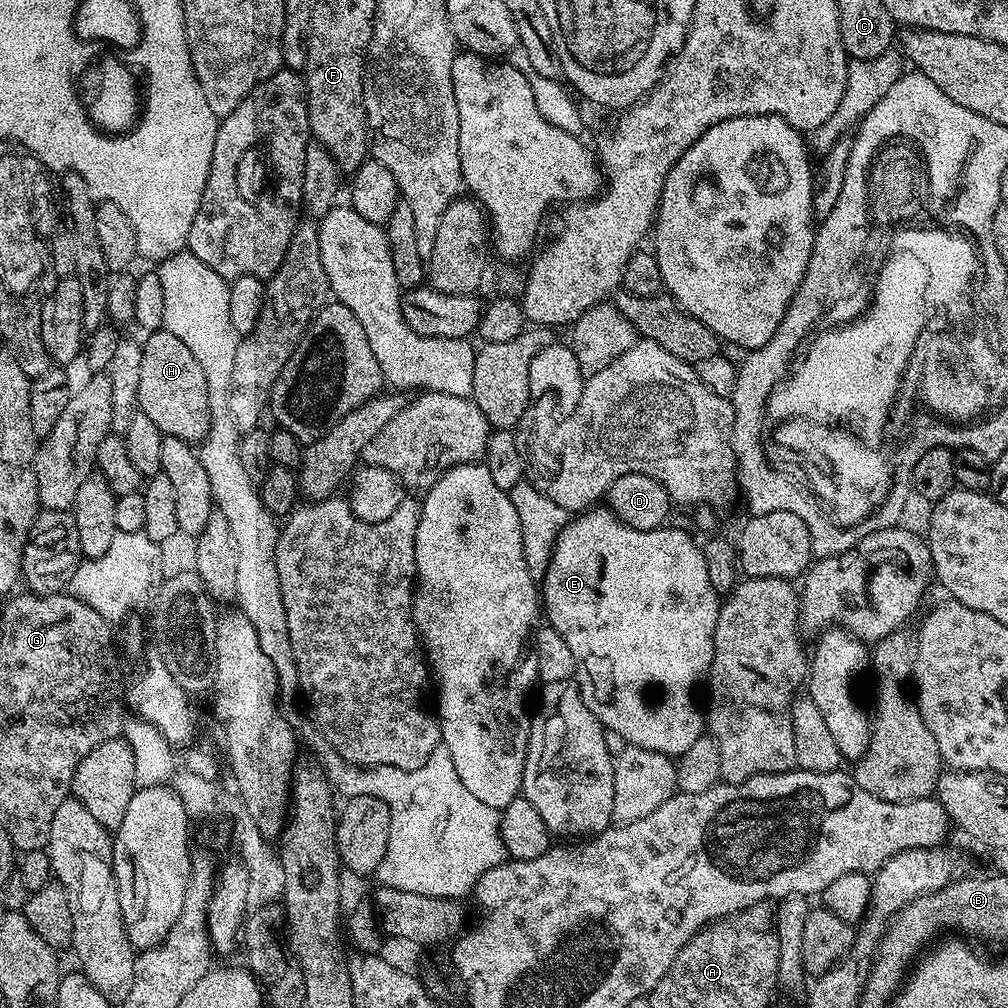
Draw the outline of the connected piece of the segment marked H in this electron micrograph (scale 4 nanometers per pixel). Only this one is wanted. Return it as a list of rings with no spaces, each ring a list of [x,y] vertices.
[[[166,331],[147,333],[146,339],[142,344],[142,375],[138,381],[138,408],[139,411],[146,414],[146,418],[150,418],[150,422],[154,422],[154,426],[158,426],[158,430],[166,436],[174,438],[182,438],[182,442],[196,446],[203,440],[210,428],[210,398],[206,394],[206,374],[202,374],[202,366],[198,366],[198,361],[194,358],[194,354],[190,354],[190,349],[182,343],[182,338],[174,338],[174,334]]]

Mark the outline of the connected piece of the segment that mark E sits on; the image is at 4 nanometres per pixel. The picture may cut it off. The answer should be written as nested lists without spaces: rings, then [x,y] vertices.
[[[593,506],[579,513],[575,518],[569,519],[562,534],[558,534],[542,581],[543,615],[545,617],[548,615],[547,623],[554,630],[558,630],[558,634],[562,634],[566,646],[570,646],[570,651],[574,653],[576,663],[574,680],[580,689],[581,698],[588,703],[588,709],[600,719],[607,731],[622,734],[622,738],[629,746],[654,750],[658,754],[666,754],[673,758],[686,754],[686,750],[690,750],[690,746],[694,746],[694,742],[698,742],[698,738],[706,732],[706,720],[701,709],[699,712],[692,705],[692,687],[699,680],[701,683],[712,667],[714,626],[718,622],[722,603],[721,597],[717,596],[716,591],[710,586],[710,574],[706,574],[704,549],[699,543],[695,544],[688,535],[685,529],[675,526],[661,526],[649,532],[639,532],[613,516],[611,508]]]

